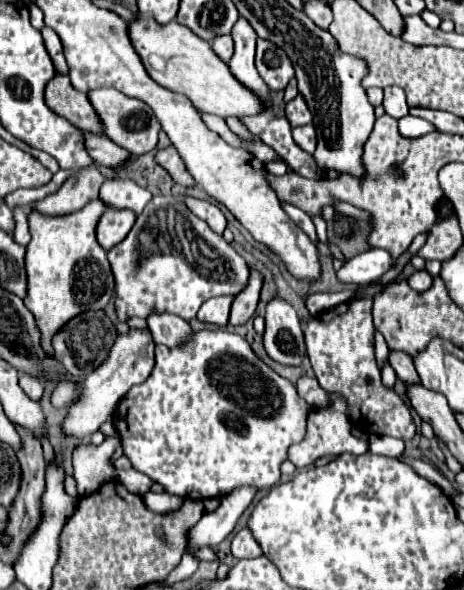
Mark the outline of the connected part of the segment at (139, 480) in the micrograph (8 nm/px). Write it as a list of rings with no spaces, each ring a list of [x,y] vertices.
[[[130,468],[130,470],[116,470],[114,478],[120,480],[130,492],[140,494],[140,496],[144,496],[152,488],[152,478],[148,478],[146,474],[140,474],[134,468]]]

